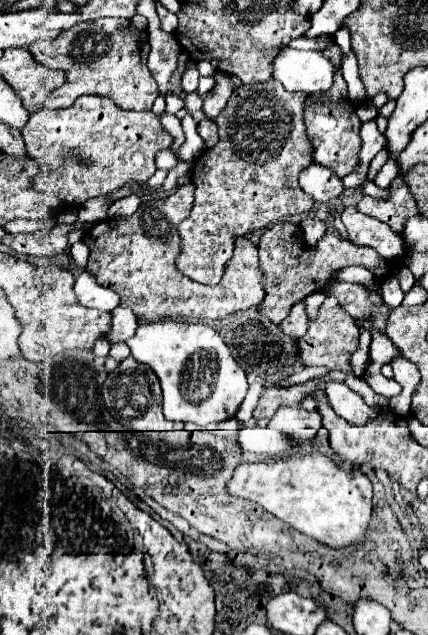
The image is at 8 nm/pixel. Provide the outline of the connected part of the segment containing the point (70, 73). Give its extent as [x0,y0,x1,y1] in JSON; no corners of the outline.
[28,18,158,110]

